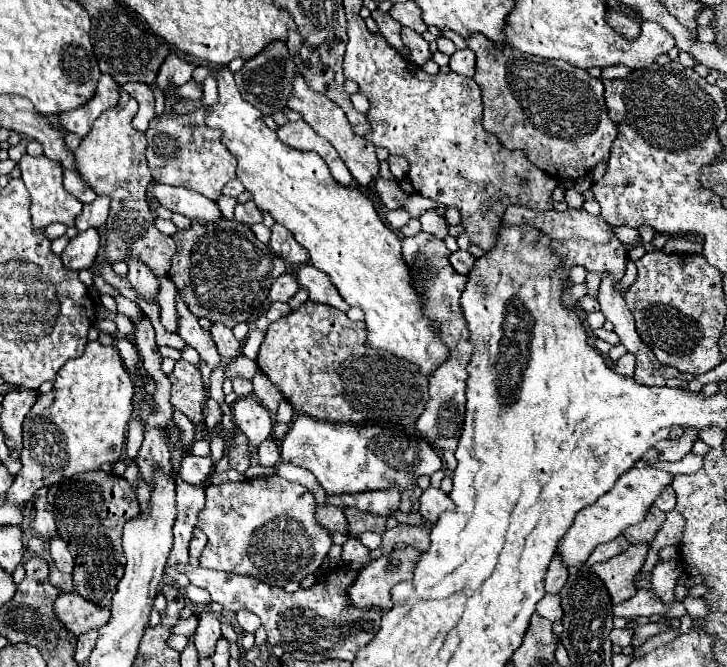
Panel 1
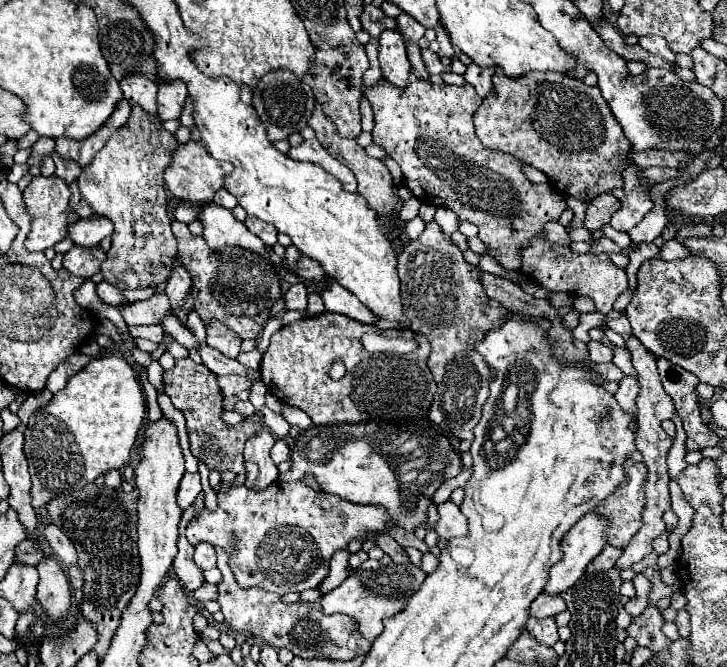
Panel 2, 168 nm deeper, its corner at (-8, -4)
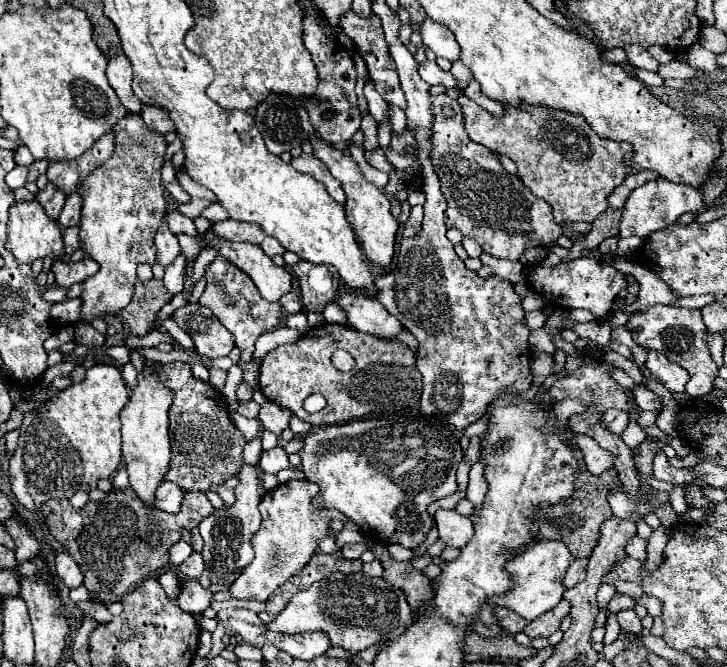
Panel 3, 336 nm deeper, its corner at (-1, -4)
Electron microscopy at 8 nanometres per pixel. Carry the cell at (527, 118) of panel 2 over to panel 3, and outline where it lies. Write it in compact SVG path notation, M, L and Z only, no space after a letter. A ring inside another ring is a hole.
M461 94L458 102L463 109L465 129L471 141L485 145L487 149L507 155L517 165L517 175L521 181L541 199L545 199L553 207L553 217L559 221L593 221L599 213L603 213L609 207L609 195L617 185L623 183L623 179L629 175L629 161L633 159L633 145L627 145L625 141L613 141L603 139L589 129L589 123L585 123L583 117L577 117L575 113L565 113L559 109L545 109L543 105L525 105L519 107L503 105L503 115L493 117L491 113L485 113L475 102Z

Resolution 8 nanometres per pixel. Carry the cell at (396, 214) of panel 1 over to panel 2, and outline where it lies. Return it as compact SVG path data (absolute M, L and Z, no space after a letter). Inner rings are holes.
M410 197L408 201L404 201L402 203L402 209L400 209L400 219L402 221L410 221L410 219L414 219L414 217L418 217L418 209L420 209L420 199L416 199L416 197Z

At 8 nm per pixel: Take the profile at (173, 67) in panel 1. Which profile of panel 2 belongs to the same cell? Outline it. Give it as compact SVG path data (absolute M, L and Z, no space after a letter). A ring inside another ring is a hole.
M174 81L172 85L162 85L158 91L158 97L156 97L158 117L162 121L180 119L186 97L188 97L188 91L184 89L184 85L180 85L180 81Z

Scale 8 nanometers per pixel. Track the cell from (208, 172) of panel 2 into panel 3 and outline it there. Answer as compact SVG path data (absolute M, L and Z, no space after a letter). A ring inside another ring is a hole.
M175 179L175 181L171 181L171 183L165 183L165 189L179 201L179 203L187 203L189 199L191 199L191 195L179 185L179 181Z

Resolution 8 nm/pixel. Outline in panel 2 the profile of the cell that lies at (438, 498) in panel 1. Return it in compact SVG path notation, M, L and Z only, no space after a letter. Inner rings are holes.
M446 501L442 505L438 505L438 525L436 525L436 533L442 539L454 539L454 537L464 537L468 533L468 523L464 513L460 511L458 505L454 505L452 501Z

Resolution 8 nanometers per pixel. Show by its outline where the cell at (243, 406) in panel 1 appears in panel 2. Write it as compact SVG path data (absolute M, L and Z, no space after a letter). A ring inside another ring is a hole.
M262 429L256 437L246 441L244 447L244 467L246 481L244 485L254 491L264 491L278 479L278 467L270 459L270 449L274 445L274 435L268 429Z

